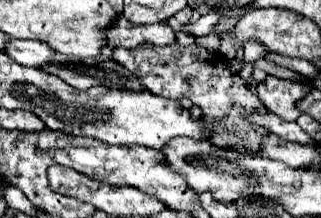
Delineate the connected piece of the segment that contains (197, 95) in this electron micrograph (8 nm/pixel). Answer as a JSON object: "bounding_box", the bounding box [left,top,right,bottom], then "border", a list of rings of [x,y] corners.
{"bounding_box":[113,43,269,157],"border":[[[141,43],[137,49],[115,49],[113,59],[137,75],[151,93],[167,99],[187,97],[193,105],[201,107],[201,119],[223,119],[223,127],[215,127],[215,139],[209,139],[213,147],[233,149],[239,155],[251,157],[251,151],[243,151],[243,147],[259,147],[259,139],[269,131],[267,127],[249,121],[249,115],[267,113],[267,107],[263,107],[259,97],[249,89],[247,81],[243,83],[237,73],[229,71],[229,63],[221,53],[207,51],[195,43],[187,47],[179,43],[165,47]]]}

